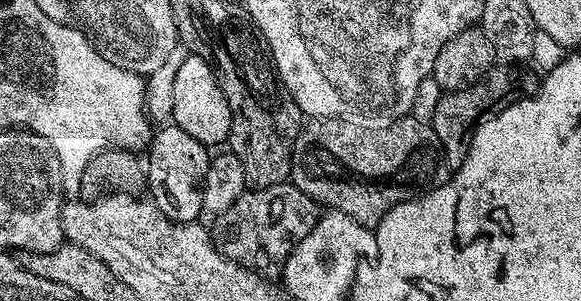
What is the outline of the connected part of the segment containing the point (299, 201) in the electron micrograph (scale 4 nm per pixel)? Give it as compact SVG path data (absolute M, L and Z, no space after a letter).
M287 181L243 191L235 203L228 205L228 209L213 216L214 227L211 226L209 232L221 255L235 259L263 277L278 277L294 246L312 233L319 214L319 204Z

